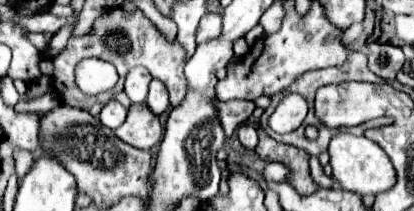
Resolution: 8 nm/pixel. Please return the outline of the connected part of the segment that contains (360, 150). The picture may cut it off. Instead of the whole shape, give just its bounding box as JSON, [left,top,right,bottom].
[329,133,395,195]

